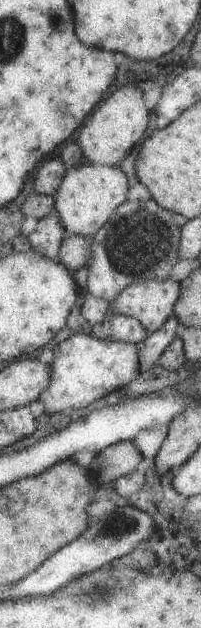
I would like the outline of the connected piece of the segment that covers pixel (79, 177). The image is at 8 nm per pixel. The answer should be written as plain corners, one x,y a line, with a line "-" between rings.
83,160
79,165
65,170
61,183
52,196
33,192
23,201
20,209
24,217
35,217
37,220
54,210
68,235
90,237
109,219
115,208
127,199
128,189
128,181
119,167
97,165

